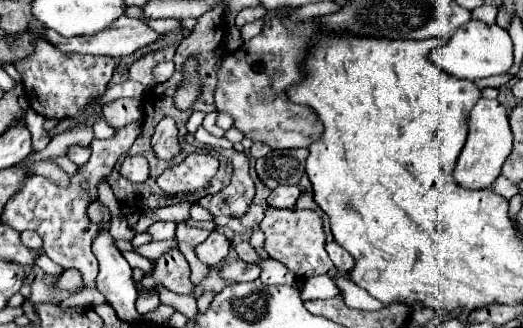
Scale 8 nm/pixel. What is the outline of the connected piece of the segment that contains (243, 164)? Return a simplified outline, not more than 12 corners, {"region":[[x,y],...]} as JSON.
{"region":[[228,150],[230,184],[198,204],[216,218],[244,216],[254,198],[250,158]]}

